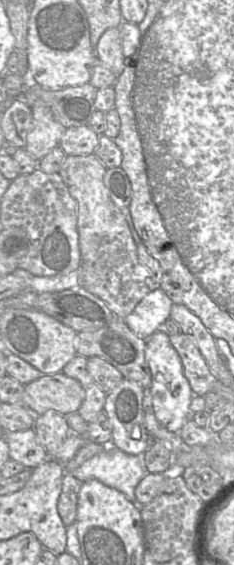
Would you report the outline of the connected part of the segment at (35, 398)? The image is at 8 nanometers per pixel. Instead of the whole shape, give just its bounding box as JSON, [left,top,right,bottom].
[23,372,84,416]

